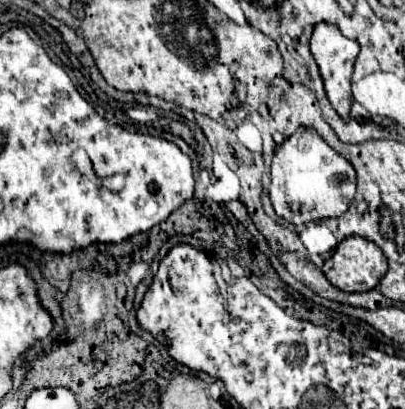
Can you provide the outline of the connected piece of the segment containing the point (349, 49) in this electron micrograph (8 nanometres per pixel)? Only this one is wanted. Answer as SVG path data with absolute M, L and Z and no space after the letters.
M319 22L313 30L311 36L311 54L321 70L321 78L323 78L323 86L327 92L327 98L331 102L331 106L337 110L337 114L343 120L349 120L349 110L353 104L353 96L351 96L351 74L353 74L353 64L355 58L359 54L359 44L351 38L345 38L337 26L327 24L327 22Z

